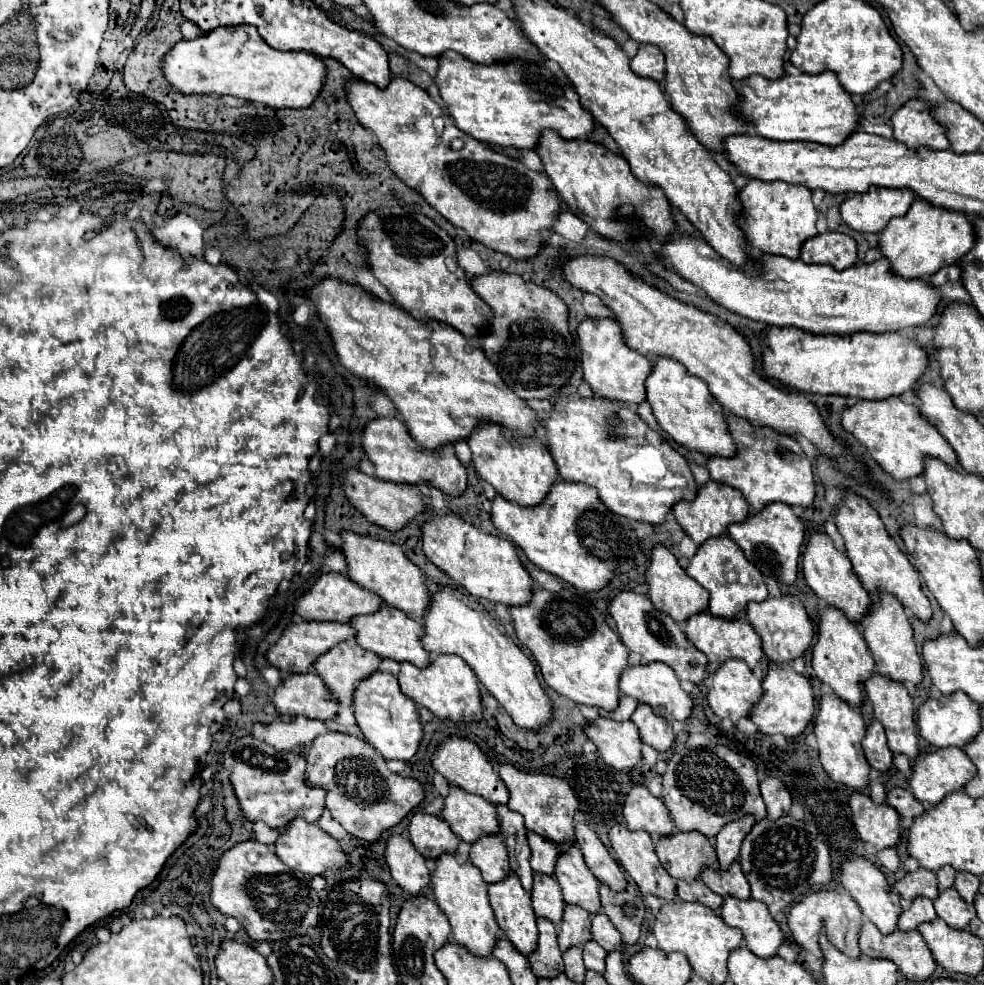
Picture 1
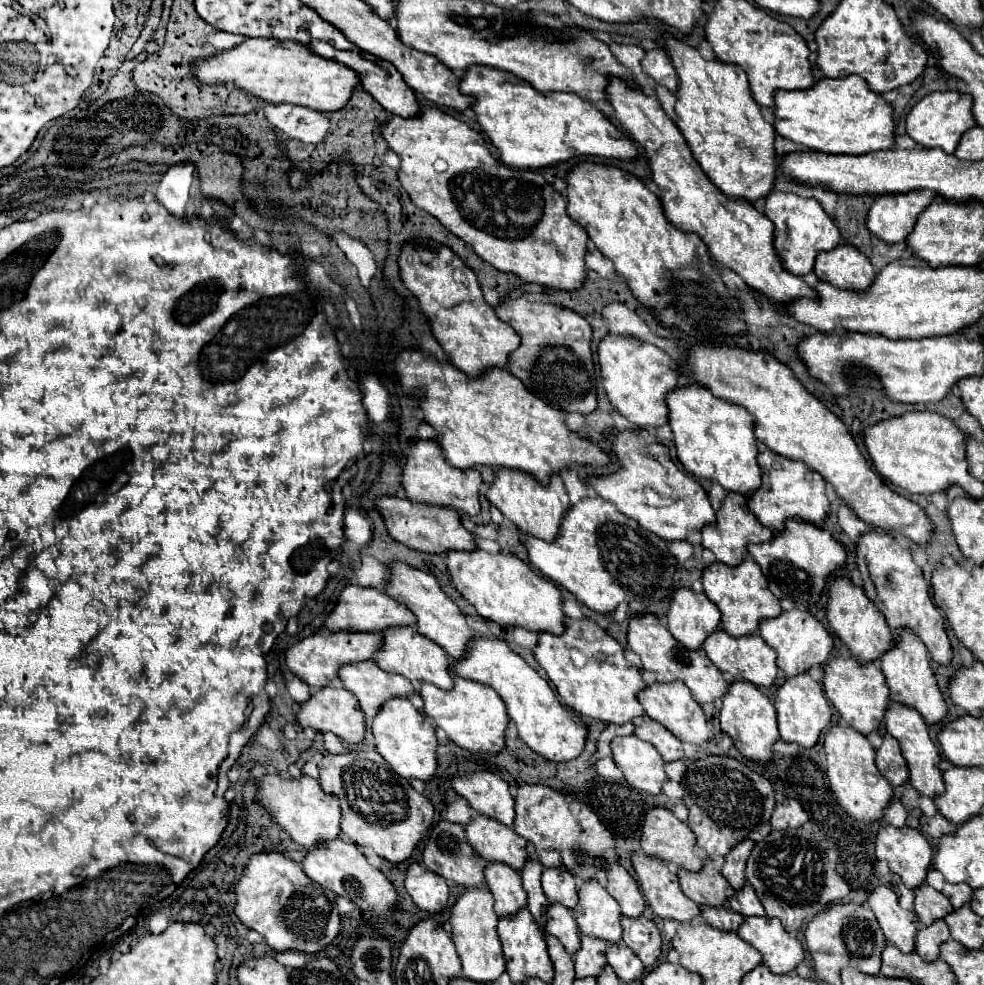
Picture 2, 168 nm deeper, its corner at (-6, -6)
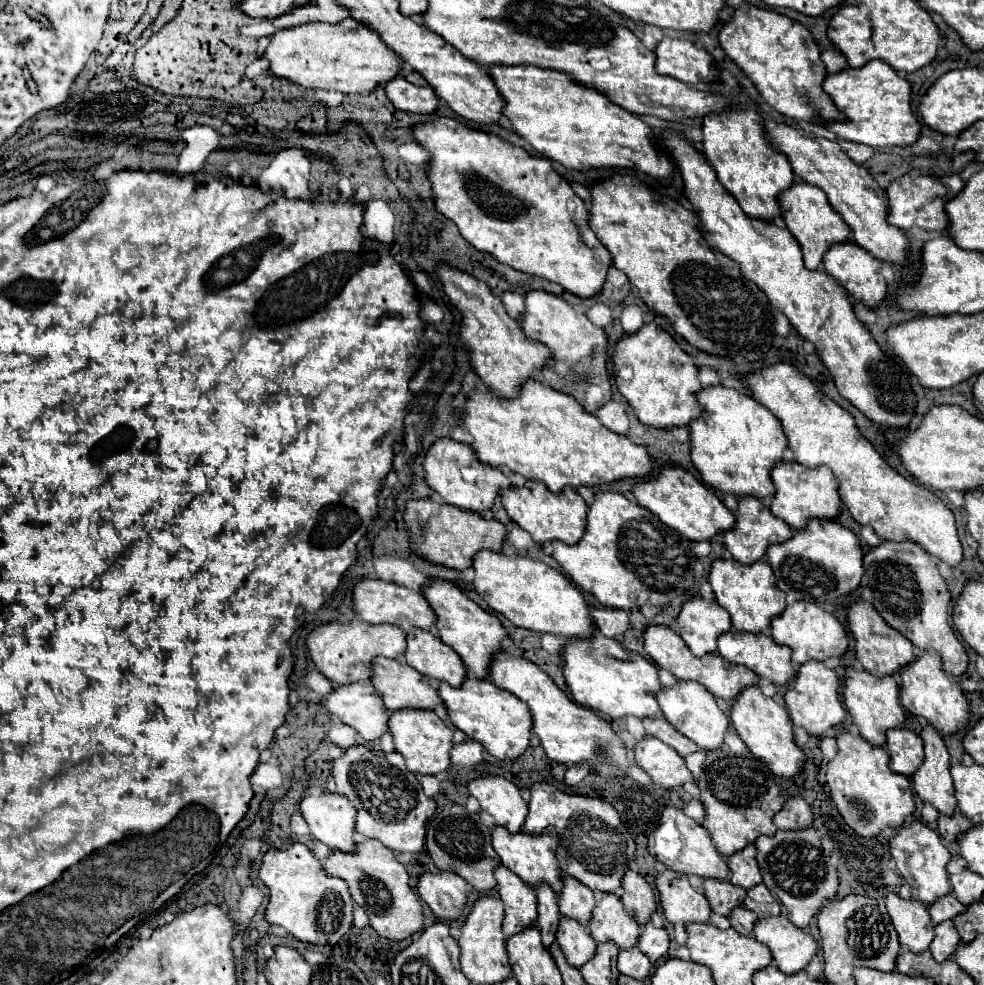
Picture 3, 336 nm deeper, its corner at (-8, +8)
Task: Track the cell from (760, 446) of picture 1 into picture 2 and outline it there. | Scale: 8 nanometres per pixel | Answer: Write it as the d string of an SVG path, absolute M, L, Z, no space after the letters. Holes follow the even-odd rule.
M771 450L763 452L763 456L759 458L759 466L763 470L763 486L747 500L749 500L751 512L757 516L757 520L763 526L781 532L785 528L785 522L793 518L811 522L811 524L821 524L827 518L829 500L825 496L825 482L819 474L815 474L813 470L807 470L803 462L783 458Z

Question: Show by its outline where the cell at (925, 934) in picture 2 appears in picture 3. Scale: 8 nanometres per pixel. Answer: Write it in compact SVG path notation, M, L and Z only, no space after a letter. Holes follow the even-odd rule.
M945 920L945 922L935 926L935 938L933 938L929 950L931 950L931 954L933 954L933 958L937 962L943 962L953 954L959 940L961 938L959 938L959 934L957 934L957 930L953 926L953 920Z

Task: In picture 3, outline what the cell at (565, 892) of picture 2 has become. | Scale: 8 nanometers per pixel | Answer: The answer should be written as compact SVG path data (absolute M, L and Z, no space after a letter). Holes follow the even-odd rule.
M563 876L561 880L563 880L563 888L557 894L557 904L561 914L569 918L577 918L581 924L587 926L587 922L591 920L591 910L595 906L595 892L569 876Z

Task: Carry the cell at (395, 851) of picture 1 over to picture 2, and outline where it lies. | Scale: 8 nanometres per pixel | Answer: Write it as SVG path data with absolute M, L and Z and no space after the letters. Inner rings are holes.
M409 864L405 888L419 910L441 914L449 904L447 880L441 876L435 876L423 864Z

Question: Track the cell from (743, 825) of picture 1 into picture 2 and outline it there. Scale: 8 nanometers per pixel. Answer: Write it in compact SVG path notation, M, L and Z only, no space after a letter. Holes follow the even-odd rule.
M743 840L739 842L739 846L735 846L735 850L731 850L725 858L725 864L723 864L723 870L721 874L727 878L727 882L735 888L735 890L741 890L745 886L745 864L747 864L747 858L751 854L751 848L753 848L753 842L751 840Z

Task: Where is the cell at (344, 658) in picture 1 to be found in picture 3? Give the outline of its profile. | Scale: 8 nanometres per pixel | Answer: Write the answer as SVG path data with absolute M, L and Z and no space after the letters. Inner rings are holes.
M377 656L371 660L371 684L377 688L377 692L381 692L387 710L431 710L435 704L441 704L437 690L427 684L423 674L393 658Z

